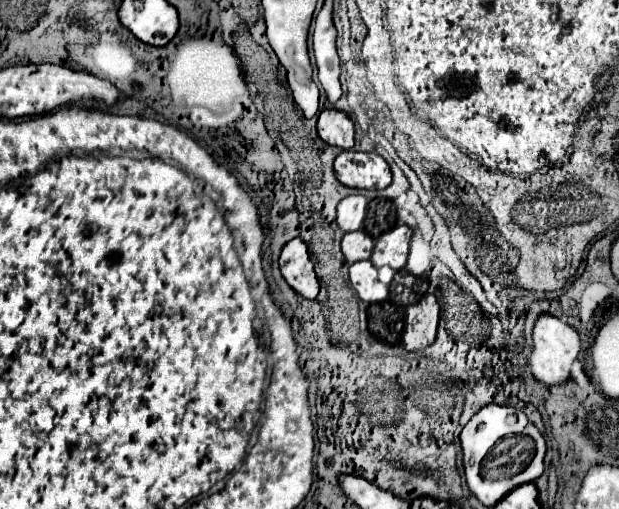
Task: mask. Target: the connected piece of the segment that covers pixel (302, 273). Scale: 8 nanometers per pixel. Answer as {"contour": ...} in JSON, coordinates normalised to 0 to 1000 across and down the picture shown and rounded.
{"contour":[[[485,466],[472,470],[462,477],[452,501],[452,532],[465,560],[481,572],[494,587],[511,587],[514,583],[514,544],[507,536],[507,521],[498,505],[498,489]]]}

